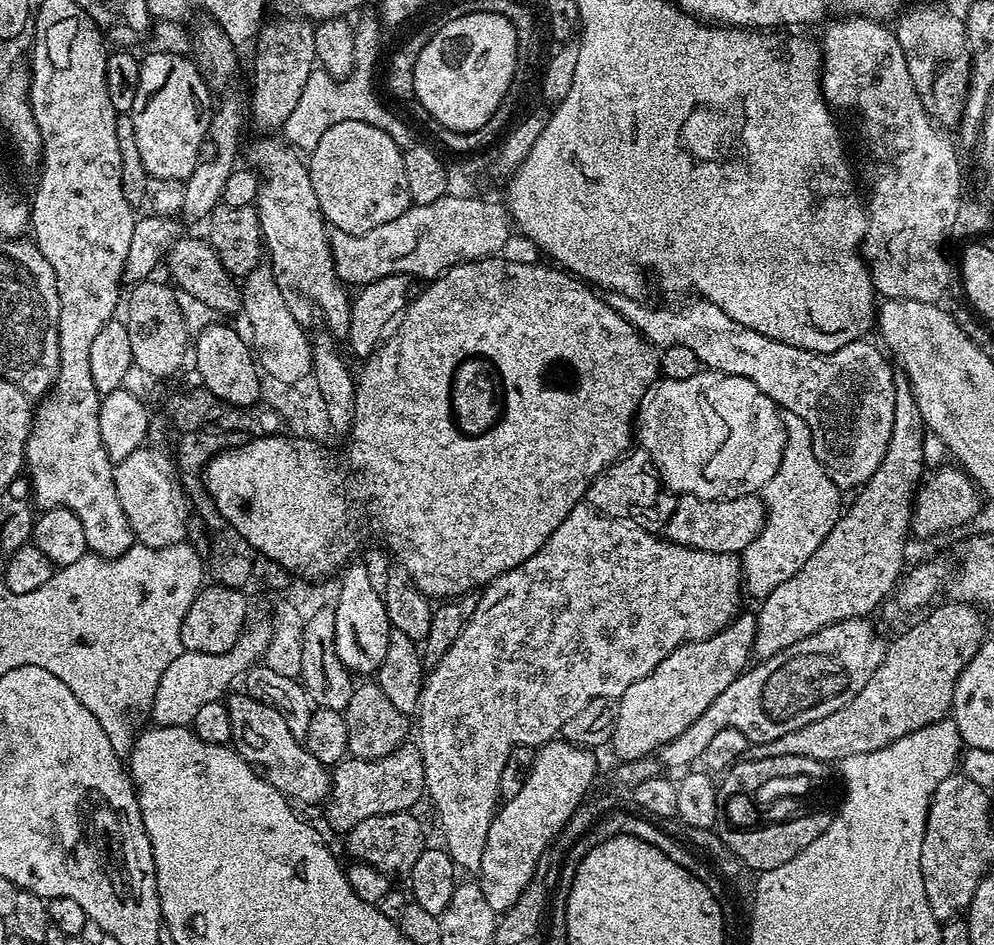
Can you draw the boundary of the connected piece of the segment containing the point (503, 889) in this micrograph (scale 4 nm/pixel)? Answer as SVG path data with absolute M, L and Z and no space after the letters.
M563 738L539 745L532 769L522 790L518 790L518 794L507 797L499 805L498 811L492 817L492 825L488 831L486 846L482 854L482 866L478 873L479 879L482 881L480 889L486 902L490 902L490 910L501 914L514 906L527 884L534 878L535 867L538 866L538 860L542 858L543 852L562 830L562 826L568 821L570 814L574 814L574 810L579 804L585 803L586 797L589 795L589 793L587 794L588 787L591 786L592 779L596 776L596 760L592 756L595 755L589 749L579 748L578 745L571 744Z

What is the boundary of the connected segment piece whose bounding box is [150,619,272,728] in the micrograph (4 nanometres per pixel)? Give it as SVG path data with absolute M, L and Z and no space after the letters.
M267 619L255 620L245 627L238 642L234 642L234 646L228 652L202 654L183 650L174 662L170 662L170 666L166 666L166 674L162 674L160 679L160 689L156 691L156 697L150 705L152 716L156 719L153 721L159 727L165 728L171 724L191 725L194 714L198 714L201 706L206 706L206 702L221 699L229 691L227 688L235 680L237 683L244 673L263 657L272 637L272 626Z

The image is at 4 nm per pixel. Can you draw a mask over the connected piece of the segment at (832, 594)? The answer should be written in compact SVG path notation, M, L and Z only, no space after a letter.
M907 378L897 379L896 382L896 401L894 402L894 430L890 434L890 442L888 443L888 449L886 454L882 458L882 462L878 466L878 470L875 474L870 477L868 481L855 493L856 501L853 502L852 506L847 508L837 517L835 526L833 526L823 540L822 545L818 546L818 550L806 560L806 565L802 566L802 569L798 573L794 574L793 578L788 578L786 582L782 582L777 589L772 590L768 596L763 597L761 601L760 612L756 614L756 632L754 638L754 646L752 647L751 653L753 657L760 662L768 660L773 657L774 654L780 653L782 650L789 648L794 643L801 641L802 638L809 637L810 634L816 633L820 629L824 629L825 626L834 623L835 621L851 620L867 617L871 615L872 610L876 609L882 602L882 600L888 595L888 597L895 591L901 576L903 575L904 569L904 548L906 546L906 536L911 531L912 521L912 503L916 494L917 488L920 487L925 475L926 465L923 456L923 442L924 433L926 431L926 425L922 418L922 410L918 408L918 402L914 398L912 393L912 384Z

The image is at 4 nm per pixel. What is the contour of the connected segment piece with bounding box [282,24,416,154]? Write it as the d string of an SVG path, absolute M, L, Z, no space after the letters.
M366 24L356 30L355 66L343 80L335 80L327 71L315 68L306 80L305 89L298 98L294 111L284 123L282 134L285 141L297 151L310 154L318 146L319 139L326 130L338 122L356 121L375 126L383 133L390 134L396 145L402 150L415 143L411 128L378 98L372 80L378 50L378 28L374 24Z

